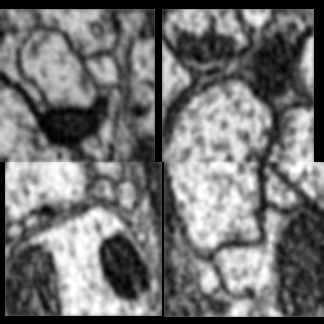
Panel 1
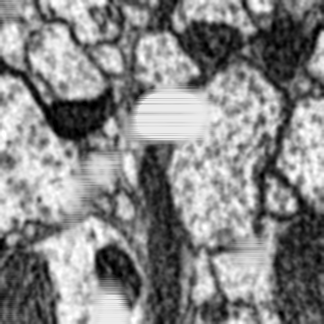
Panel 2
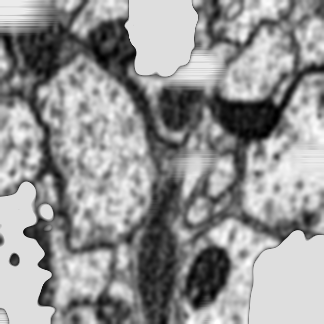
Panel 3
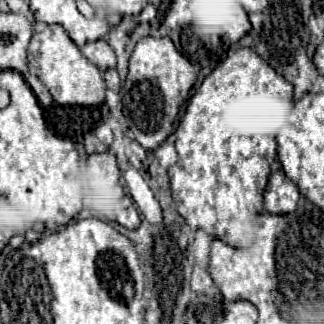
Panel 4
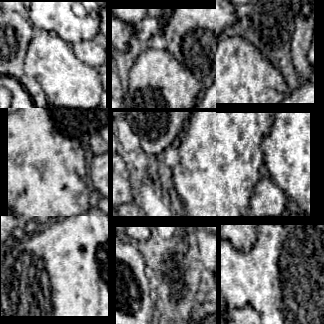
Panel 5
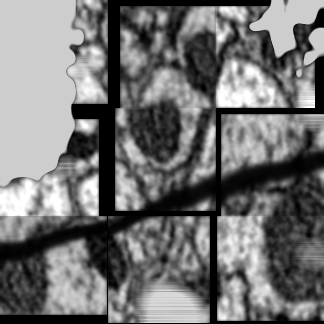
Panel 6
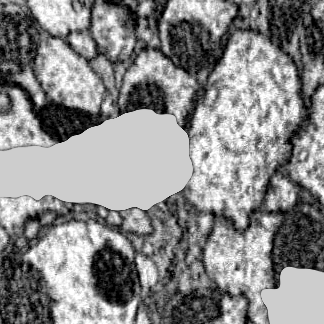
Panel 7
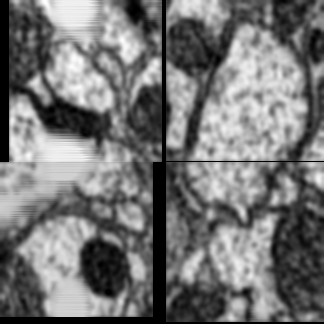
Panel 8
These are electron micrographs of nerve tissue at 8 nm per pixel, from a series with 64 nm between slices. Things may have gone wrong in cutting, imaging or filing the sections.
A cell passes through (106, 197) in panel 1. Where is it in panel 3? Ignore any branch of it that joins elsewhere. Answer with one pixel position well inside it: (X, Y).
(222, 204)

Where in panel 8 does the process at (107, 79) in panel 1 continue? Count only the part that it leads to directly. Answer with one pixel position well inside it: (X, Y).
(86, 40)

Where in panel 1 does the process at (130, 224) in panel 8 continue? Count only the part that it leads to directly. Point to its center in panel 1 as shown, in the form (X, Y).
(126, 189)

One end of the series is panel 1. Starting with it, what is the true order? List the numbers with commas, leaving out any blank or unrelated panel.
1, 2, 3, 4, 5, 6, 7, 8

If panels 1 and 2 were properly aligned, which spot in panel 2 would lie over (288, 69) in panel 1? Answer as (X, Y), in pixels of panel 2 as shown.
(298, 60)

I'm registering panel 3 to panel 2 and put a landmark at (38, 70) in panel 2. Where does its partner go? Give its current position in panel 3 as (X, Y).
(285, 70)

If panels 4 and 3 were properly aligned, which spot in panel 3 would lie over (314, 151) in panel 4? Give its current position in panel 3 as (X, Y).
(9, 151)

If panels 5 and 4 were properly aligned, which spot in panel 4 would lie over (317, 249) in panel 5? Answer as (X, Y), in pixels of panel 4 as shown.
(312, 241)

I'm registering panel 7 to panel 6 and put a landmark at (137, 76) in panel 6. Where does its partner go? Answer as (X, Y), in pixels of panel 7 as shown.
(122, 54)

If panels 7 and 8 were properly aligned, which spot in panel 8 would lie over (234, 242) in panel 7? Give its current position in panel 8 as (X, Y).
(237, 240)

